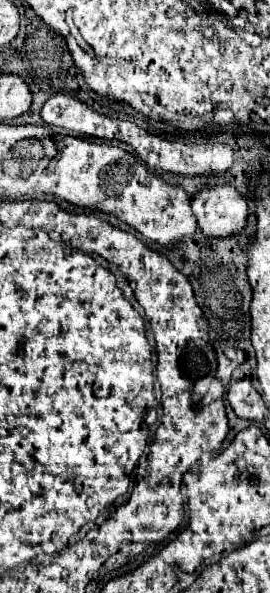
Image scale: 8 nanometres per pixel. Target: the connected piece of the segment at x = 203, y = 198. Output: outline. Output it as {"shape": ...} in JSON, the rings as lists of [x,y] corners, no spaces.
{"shape":[[[221,185],[203,189],[191,203],[199,229],[207,239],[239,237],[247,223],[247,201],[237,189]]]}

